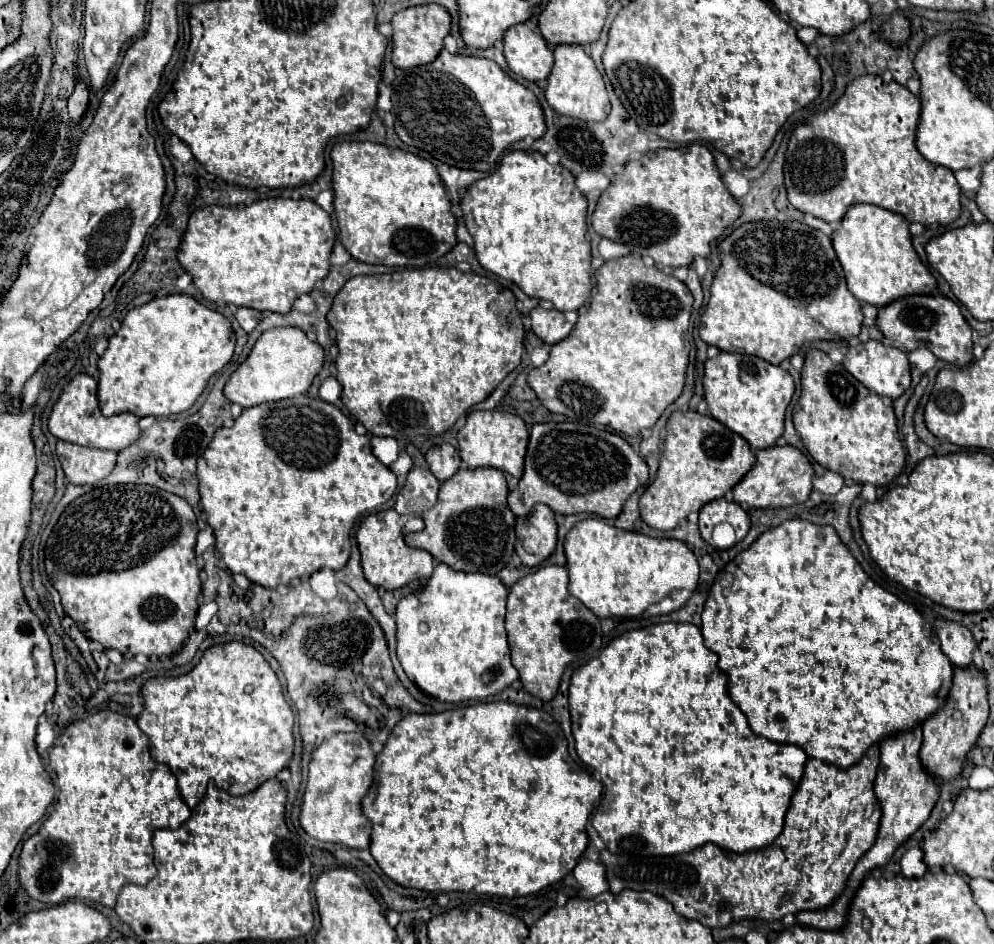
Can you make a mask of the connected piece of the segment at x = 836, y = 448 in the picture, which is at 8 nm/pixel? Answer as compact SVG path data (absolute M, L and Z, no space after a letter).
M808 349L804 355L802 395L792 409L792 421L812 459L854 483L886 487L906 465L906 449L890 401L872 395L820 349Z

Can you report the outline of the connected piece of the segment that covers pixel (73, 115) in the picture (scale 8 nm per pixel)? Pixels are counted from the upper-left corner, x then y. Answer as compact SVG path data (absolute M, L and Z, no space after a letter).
M82 81L76 83L74 93L72 93L70 99L68 99L68 111L70 111L70 119L72 119L70 127L74 127L74 125L78 123L78 119L82 117L82 113L86 111L86 107L88 107L88 99L90 99L88 85L82 83Z

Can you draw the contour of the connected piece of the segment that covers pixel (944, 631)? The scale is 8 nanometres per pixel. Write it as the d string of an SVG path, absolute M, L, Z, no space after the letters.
M934 619L932 627L936 631L936 637L942 643L944 655L956 667L968 667L972 663L972 651L976 647L972 633L964 625L946 619Z

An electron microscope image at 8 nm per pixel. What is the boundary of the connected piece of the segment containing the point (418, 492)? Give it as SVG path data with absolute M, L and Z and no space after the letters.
M412 467L404 487L396 495L394 509L400 515L420 517L436 503L438 489L440 489L440 481L430 473L430 469Z

